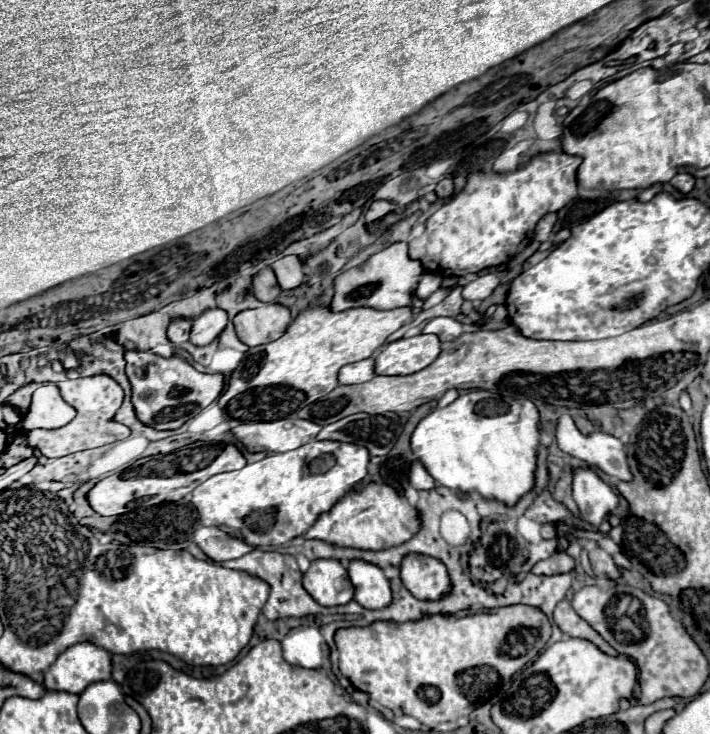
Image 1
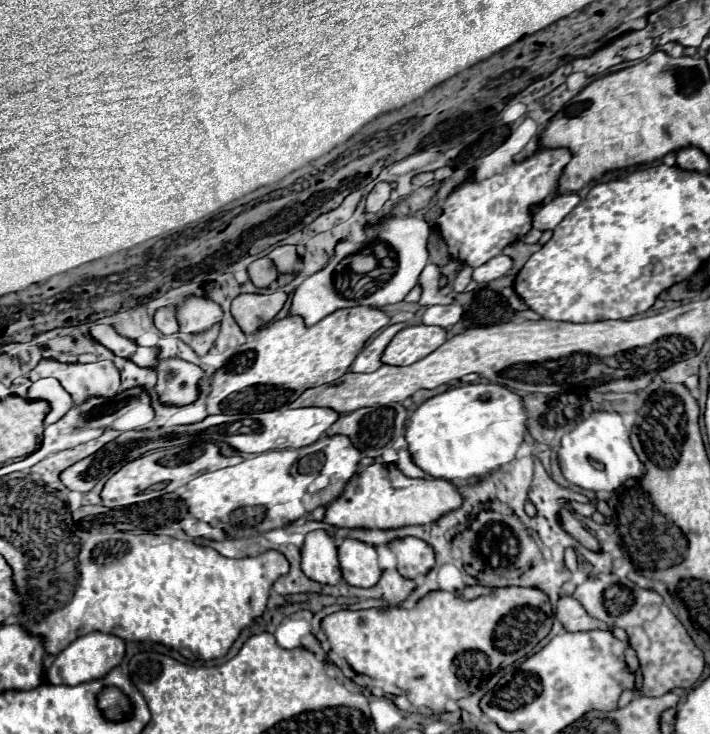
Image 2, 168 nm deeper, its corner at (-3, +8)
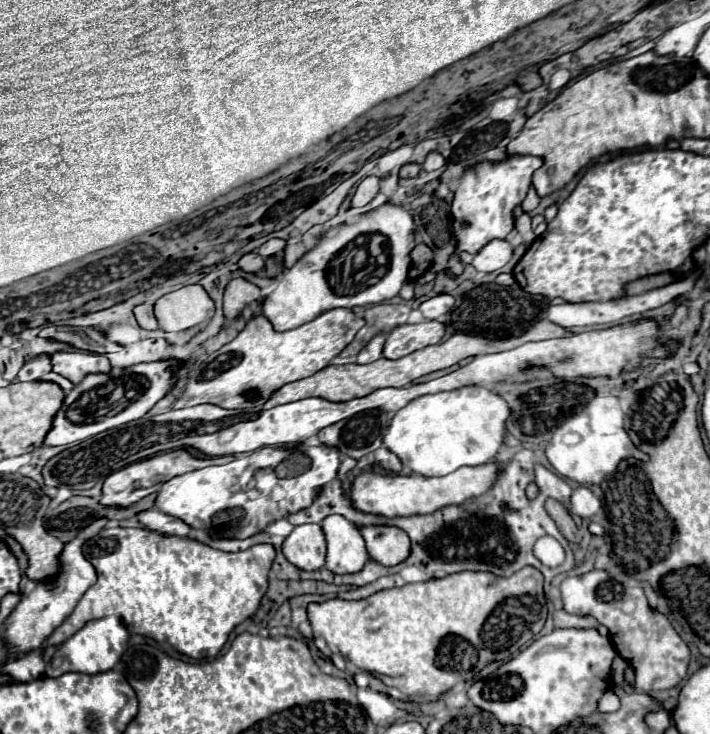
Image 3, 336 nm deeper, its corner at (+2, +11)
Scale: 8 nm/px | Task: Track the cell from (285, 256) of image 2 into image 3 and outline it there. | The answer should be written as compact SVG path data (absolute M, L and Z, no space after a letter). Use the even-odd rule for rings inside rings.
M269 239L267 243L263 243L257 253L261 257L271 257L271 255L281 255L281 251L285 249L285 241L283 239Z

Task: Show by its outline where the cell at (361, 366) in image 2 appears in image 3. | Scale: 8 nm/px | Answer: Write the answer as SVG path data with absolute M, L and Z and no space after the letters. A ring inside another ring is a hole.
M377 333L357 355L357 361L359 365L367 365L367 363L373 363L377 359L383 357L383 345L385 345L385 333Z

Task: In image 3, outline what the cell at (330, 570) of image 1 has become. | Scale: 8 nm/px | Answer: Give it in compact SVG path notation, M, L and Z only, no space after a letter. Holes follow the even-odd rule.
M299 525L283 543L283 555L289 563L303 571L319 571L325 567L327 541L321 525Z

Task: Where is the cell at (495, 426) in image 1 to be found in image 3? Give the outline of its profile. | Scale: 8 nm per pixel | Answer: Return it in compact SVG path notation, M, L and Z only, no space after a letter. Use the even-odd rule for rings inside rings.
M467 385L413 399L395 413L383 443L411 473L439 477L459 467L475 467L495 459L503 445L507 419L509 405L497 393L483 385Z

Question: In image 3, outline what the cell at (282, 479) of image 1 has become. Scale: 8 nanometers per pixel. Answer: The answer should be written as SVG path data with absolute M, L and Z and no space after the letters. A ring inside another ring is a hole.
M317 445L317 447L263 447L249 455L235 457L231 463L221 467L205 467L197 469L179 477L173 477L167 481L155 501L155 507L167 515L173 515L193 529L205 529L211 535L217 537L237 537L245 539L255 533L261 533L269 523L283 519L291 513L297 513L299 509L305 509L313 503L313 499L319 495L319 489L327 483L331 483L337 477L341 465L341 453L335 447L329 445Z

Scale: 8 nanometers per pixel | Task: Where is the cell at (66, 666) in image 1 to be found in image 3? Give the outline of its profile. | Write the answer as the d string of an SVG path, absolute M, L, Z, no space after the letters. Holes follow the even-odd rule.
M105 617L105 619L95 619L89 621L83 629L79 629L73 637L69 637L51 657L45 675L47 677L61 677L65 673L103 673L113 669L113 665L119 661L119 657L125 653L127 647L127 629L119 619Z

